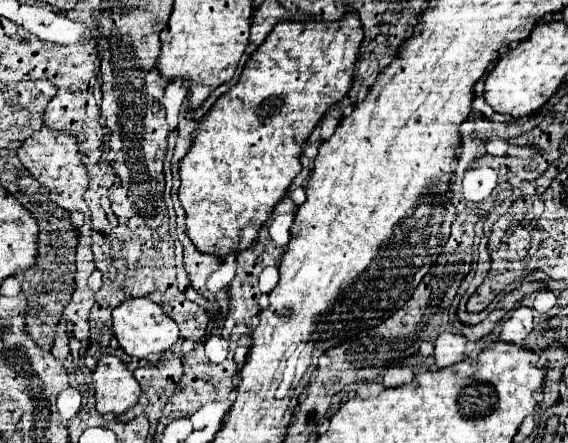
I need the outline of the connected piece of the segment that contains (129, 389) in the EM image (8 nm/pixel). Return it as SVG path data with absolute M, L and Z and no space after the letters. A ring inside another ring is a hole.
M102 356L92 372L96 390L96 410L100 414L120 416L130 410L140 396L140 386L126 364L116 356Z

